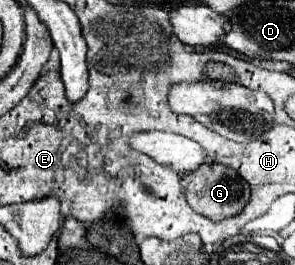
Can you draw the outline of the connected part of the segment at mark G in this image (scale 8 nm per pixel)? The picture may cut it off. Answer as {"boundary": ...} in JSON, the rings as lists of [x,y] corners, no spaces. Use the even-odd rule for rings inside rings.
{"boundary":[[[201,164],[195,172],[187,172],[183,176],[183,194],[187,204],[197,212],[211,220],[223,220],[239,214],[249,202],[249,184],[229,166],[223,164]]]}

